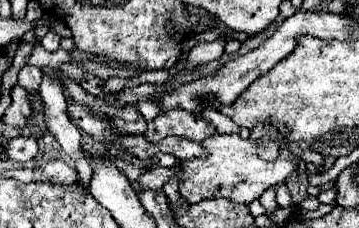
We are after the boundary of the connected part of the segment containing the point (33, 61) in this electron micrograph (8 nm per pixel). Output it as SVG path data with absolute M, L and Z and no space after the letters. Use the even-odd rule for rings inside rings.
M35 44L32 55L29 57L28 64L38 68L43 68L43 66L59 68L59 64L63 64L63 60L71 60L69 52L65 52L63 48L55 50L55 52L47 52L41 44Z

